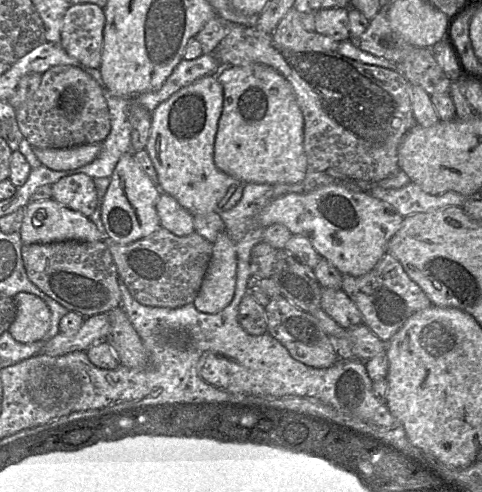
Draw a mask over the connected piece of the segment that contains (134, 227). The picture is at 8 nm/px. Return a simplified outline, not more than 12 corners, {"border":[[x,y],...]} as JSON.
{"border":[[129,151],[103,199],[108,237],[130,244],[161,227],[160,188]]}

